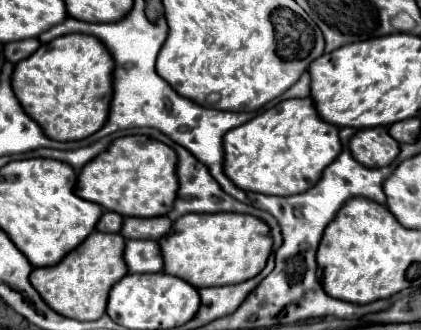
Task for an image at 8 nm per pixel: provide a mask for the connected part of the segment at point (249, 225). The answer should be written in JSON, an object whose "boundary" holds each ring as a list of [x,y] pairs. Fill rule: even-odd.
{"boundary":[[[187,213],[159,239],[163,271],[181,277],[195,289],[231,285],[255,277],[265,267],[271,245],[269,227],[253,215],[239,213]]]}

